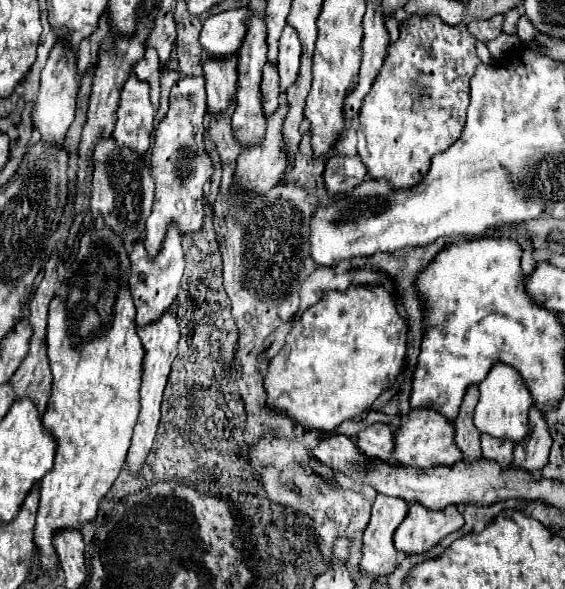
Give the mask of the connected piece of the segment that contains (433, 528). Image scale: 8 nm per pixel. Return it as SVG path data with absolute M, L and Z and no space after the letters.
M411 503L405 521L395 531L395 549L403 553L425 553L445 535L457 531L463 523L463 515L457 507L431 511L421 503Z

